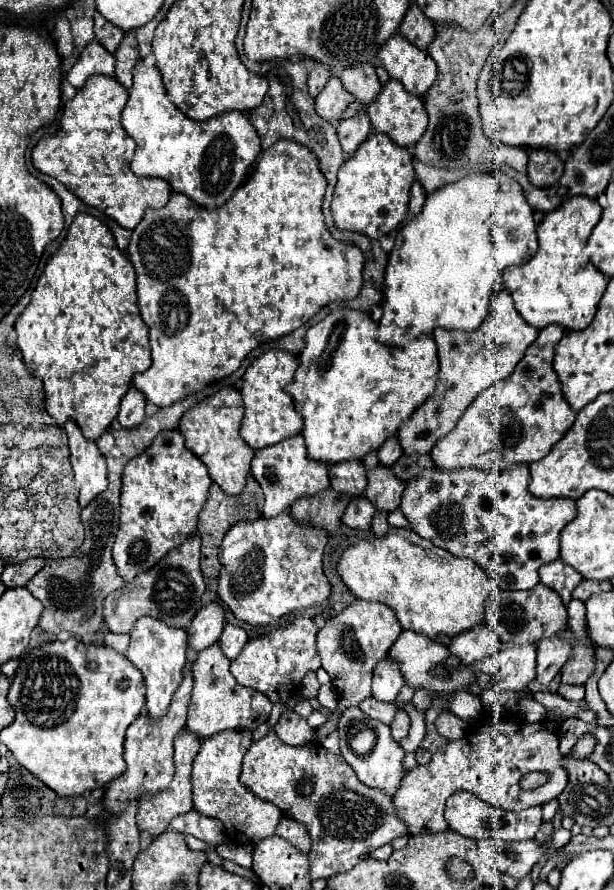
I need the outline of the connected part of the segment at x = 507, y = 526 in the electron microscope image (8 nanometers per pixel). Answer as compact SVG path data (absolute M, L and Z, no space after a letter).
M517 464L517 468L505 468L501 474L481 472L479 468L445 472L437 466L425 468L421 476L407 480L401 496L401 512L405 514L409 528L421 538L431 540L435 546L449 550L455 556L471 558L477 566L493 578L499 590L529 590L539 582L539 568L559 558L559 534L575 518L575 502L565 498L537 498L527 490L529 464Z

